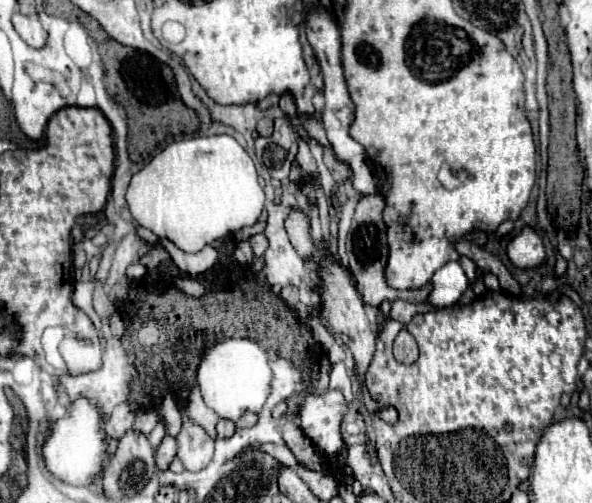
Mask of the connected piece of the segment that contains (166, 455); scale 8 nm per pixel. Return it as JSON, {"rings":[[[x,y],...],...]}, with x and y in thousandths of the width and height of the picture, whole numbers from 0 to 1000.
{"rings":[[[280,865],[270,881],[270,889],[264,893],[264,932],[280,936],[287,928],[287,920],[294,917],[294,905],[297,905],[297,877],[287,865]]]}

